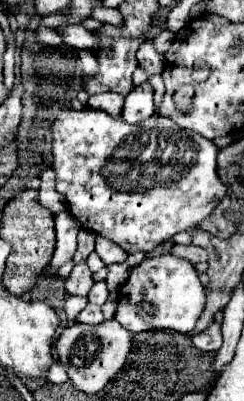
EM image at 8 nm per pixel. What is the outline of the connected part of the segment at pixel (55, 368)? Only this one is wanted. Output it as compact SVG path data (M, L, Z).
M55 360L53 366L51 366L51 370L47 372L47 382L51 382L51 384L63 384L65 380L67 380L65 368Z

